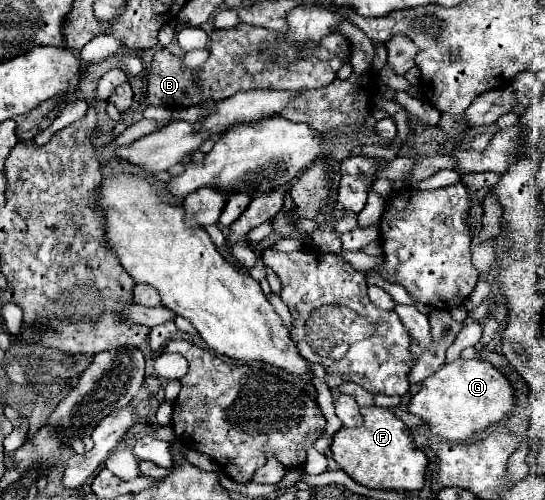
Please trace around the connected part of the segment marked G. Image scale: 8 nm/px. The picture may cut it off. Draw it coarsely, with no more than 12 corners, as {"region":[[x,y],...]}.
{"region":[[458,358],[408,410],[466,442],[512,416],[514,388],[490,362]]}

